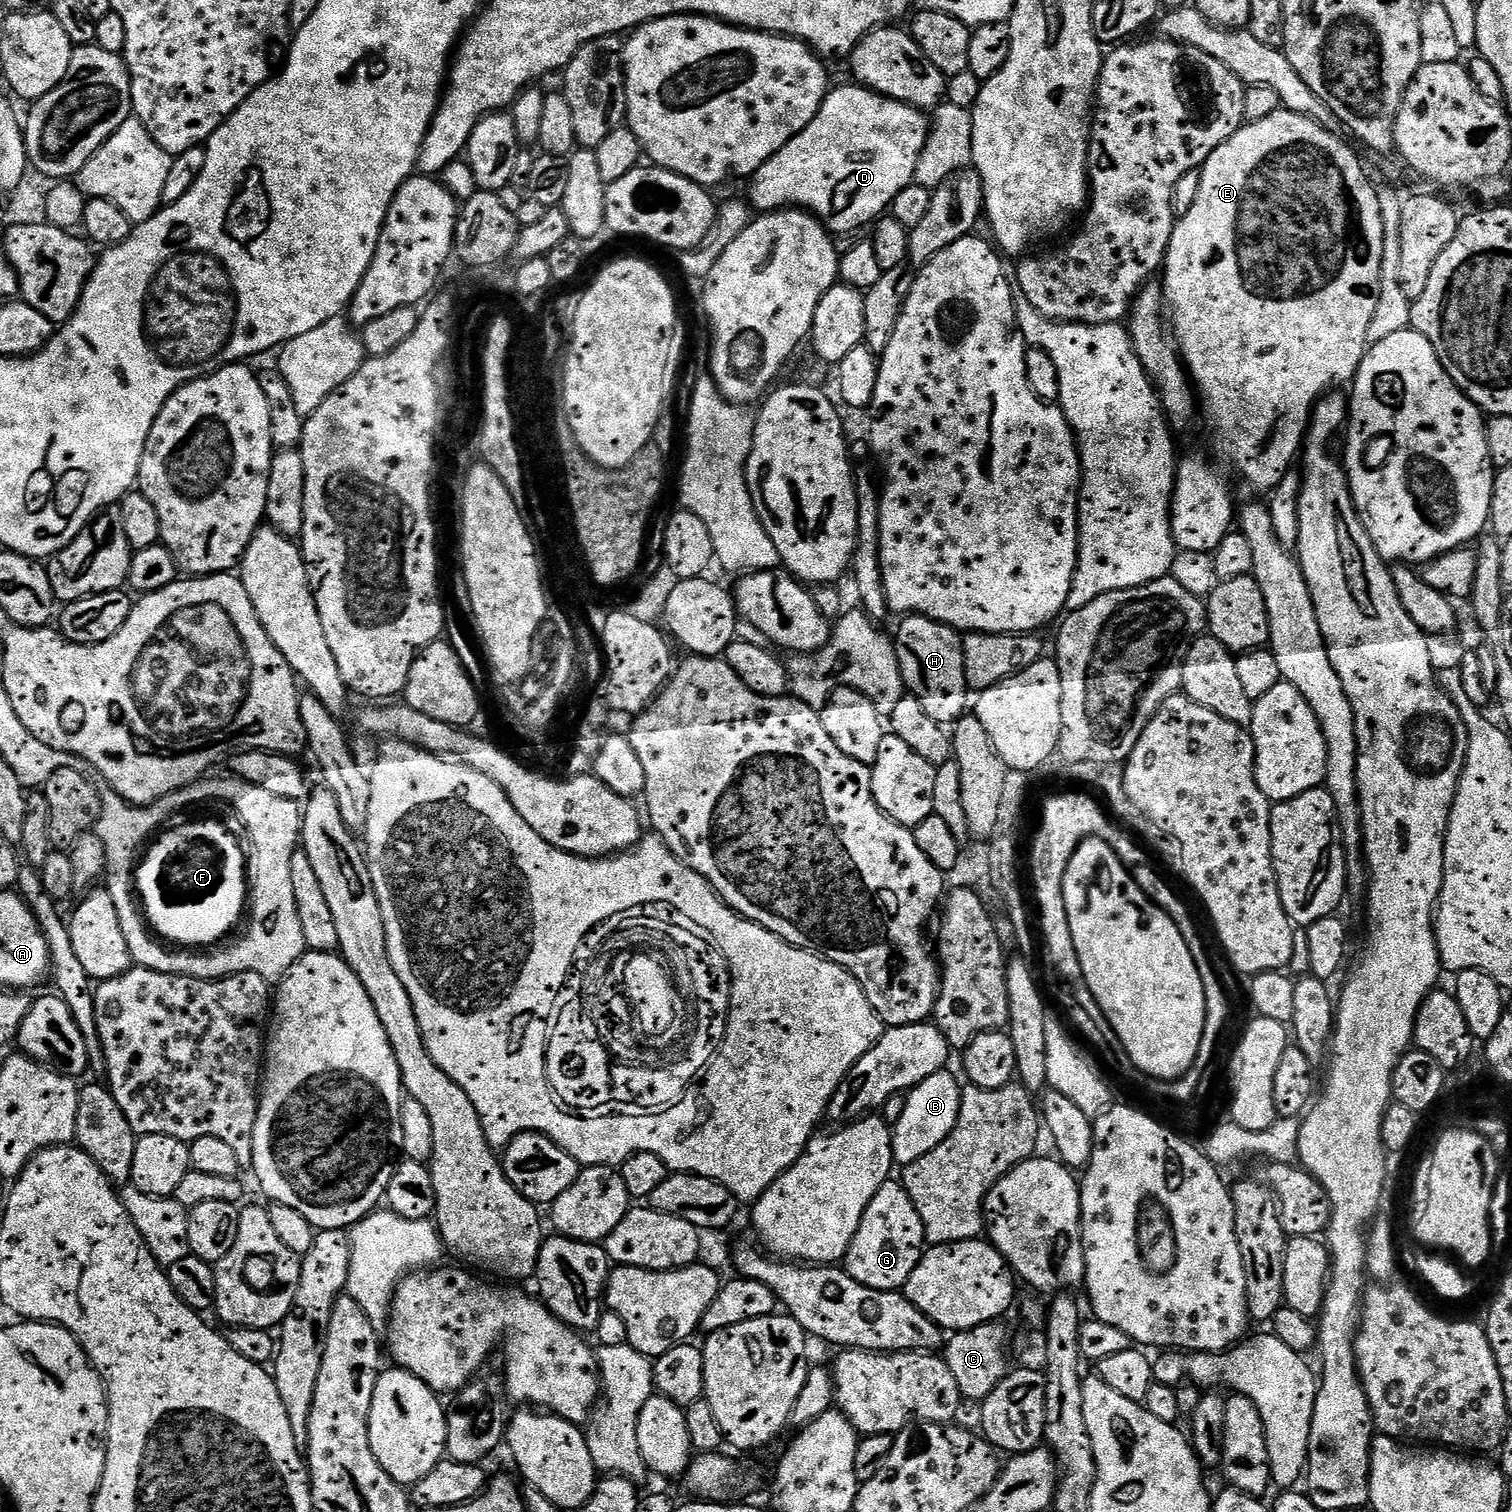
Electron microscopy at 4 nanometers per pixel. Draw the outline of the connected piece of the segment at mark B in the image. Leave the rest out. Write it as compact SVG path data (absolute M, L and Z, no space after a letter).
M949 1072L934 1073L907 1093L906 1111L892 1128L892 1158L897 1165L918 1162L922 1154L930 1154L930 1150L934 1150L934 1146L941 1144L950 1130L954 1130L954 1122L958 1122L962 1084Z

